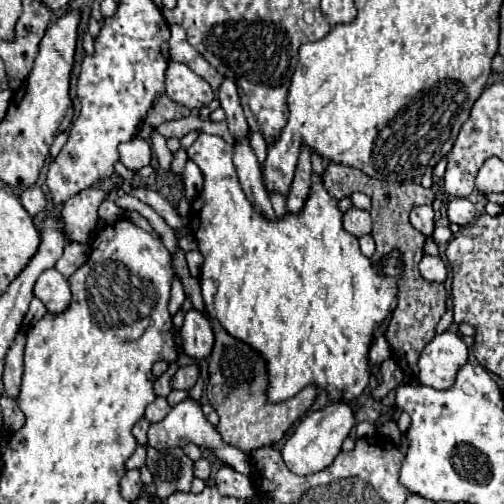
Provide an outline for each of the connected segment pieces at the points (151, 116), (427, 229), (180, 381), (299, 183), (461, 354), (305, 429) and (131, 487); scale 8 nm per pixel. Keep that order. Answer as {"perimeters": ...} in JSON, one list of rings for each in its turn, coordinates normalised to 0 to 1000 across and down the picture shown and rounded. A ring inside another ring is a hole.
{"perimeters":[[[[333,190],[317,194],[317,202],[310,202],[310,210],[294,222],[294,242],[298,246],[321,246],[329,238],[357,238],[365,230],[377,230],[377,218],[369,210],[345,206]]],[[[857,409],[817,413],[813,440],[829,460],[837,460],[845,472],[853,472],[861,460],[861,417],[857,417]]],[[[369,726],[369,730],[353,730],[349,742],[337,754],[337,766],[345,774],[377,774],[393,754],[393,726]]],[[[599,298],[595,306],[595,329],[587,333],[587,353],[583,353],[583,365],[579,365],[579,377],[567,393],[567,405],[571,405],[571,417],[579,425],[595,425],[611,389],[615,389],[615,369],[619,369],[619,325],[615,325],[615,302],[611,298]]],[[[881,659],[857,671],[857,679],[837,694],[829,730],[833,762],[857,766],[865,774],[897,770],[909,734],[929,718],[929,687],[909,663]]],[[[663,798],[639,813],[627,813],[611,825],[603,825],[599,837],[591,841],[587,857],[560,885],[563,921],[575,929],[575,937],[583,937],[591,944],[611,944],[611,940],[651,929],[663,917],[663,909],[671,905],[679,877],[694,861],[694,849],[702,845],[702,837],[706,837],[702,813],[683,798]]],[[[274,931],[254,933],[254,940],[238,956],[238,968],[242,968],[246,988],[254,988],[258,996],[274,988],[274,976],[282,968],[282,952],[278,952],[278,937],[274,937]]]]}

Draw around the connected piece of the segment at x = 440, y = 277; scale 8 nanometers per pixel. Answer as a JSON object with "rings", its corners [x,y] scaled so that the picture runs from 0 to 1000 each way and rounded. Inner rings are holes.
{"rings":[[[841,508],[833,516],[829,532],[845,556],[857,556],[857,560],[881,560],[885,556],[885,524],[877,520],[873,508]]]}

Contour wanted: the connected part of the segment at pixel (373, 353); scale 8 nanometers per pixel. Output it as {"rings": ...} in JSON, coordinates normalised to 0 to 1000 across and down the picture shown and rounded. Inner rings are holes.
{"rings":[[[762,665],[750,667],[740,679],[732,692],[732,714],[738,722],[758,722],[762,714],[770,714],[778,706],[774,683],[770,683],[770,675],[762,671]]]}

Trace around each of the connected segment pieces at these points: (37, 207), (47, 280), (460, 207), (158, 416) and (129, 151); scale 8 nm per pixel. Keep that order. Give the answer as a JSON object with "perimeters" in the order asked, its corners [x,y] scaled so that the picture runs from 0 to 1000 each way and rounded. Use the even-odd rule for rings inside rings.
{"perimeters":[[[[56,373],[40,385],[40,401],[48,409],[48,417],[67,433],[71,425],[79,425],[83,417],[91,417],[91,389],[83,385],[79,373]]],[[[107,532],[87,536],[67,563],[67,587],[79,591],[103,623],[115,623],[139,599],[135,556]]],[[[897,393],[889,401],[889,437],[909,444],[909,448],[925,448],[944,433],[944,413],[929,393]]],[[[310,790],[310,794],[290,810],[290,829],[294,829],[294,837],[317,837],[333,817],[337,817],[337,806],[333,806],[329,790]]],[[[266,274],[262,282],[246,282],[238,286],[238,321],[254,333],[254,337],[274,337],[282,329],[294,329],[302,313],[302,298],[298,298],[298,282],[286,274]]]]}

